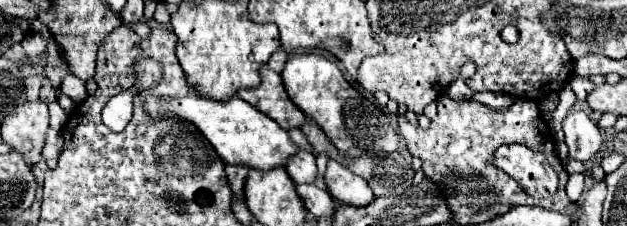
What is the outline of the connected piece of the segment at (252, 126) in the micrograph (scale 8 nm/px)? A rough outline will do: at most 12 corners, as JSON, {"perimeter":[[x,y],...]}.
{"perimeter":[[148,96],[152,118],[196,124],[226,164],[270,170],[300,150],[266,114],[226,102]]}

